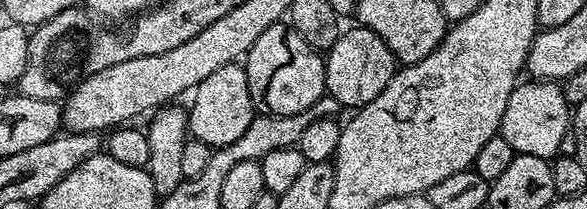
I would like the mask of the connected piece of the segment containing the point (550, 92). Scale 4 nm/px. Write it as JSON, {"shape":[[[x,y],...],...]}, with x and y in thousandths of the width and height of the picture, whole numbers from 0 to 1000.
{"shape":[[[894,388],[881,392],[877,426],[869,445],[869,483],[862,483],[862,541],[855,541],[850,646],[869,689],[881,742],[923,751],[939,766],[956,737],[961,660],[971,646],[971,498],[961,459],[959,411],[947,388]]]}

